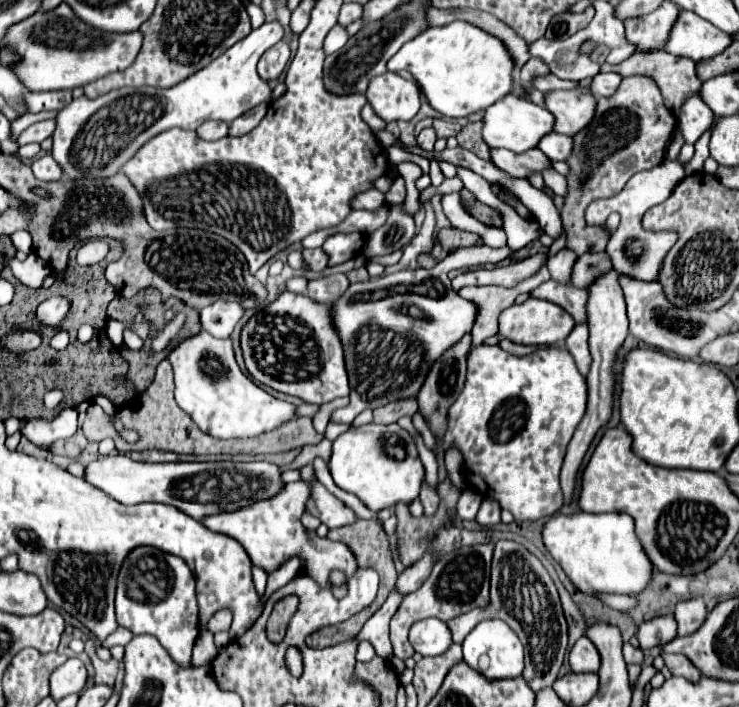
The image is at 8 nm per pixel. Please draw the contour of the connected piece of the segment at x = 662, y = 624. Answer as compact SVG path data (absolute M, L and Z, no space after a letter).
M660 615L644 621L638 627L638 641L642 649L666 645L676 637L676 619L672 615Z

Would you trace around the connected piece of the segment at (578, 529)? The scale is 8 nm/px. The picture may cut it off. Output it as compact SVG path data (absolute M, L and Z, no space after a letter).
M572 513L554 515L542 527L542 543L570 581L584 593L622 593L642 591L654 567L650 565L636 533L634 521L626 513Z

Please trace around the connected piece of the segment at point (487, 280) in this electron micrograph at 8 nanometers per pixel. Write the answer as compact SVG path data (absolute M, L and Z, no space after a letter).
M532 255L524 261L510 263L504 267L492 267L492 269L470 269L466 273L460 273L452 279L452 289L458 293L466 285L500 285L500 287L514 287L522 279L530 277L530 273L536 273L540 265L546 263L546 255Z

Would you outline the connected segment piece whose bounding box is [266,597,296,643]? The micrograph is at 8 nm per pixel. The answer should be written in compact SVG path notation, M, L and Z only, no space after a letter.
M286 597L286 599L282 599L282 601L274 607L274 611L272 611L270 619L268 619L268 627L266 627L268 639L270 639L272 643L280 643L280 641L284 639L286 623L288 623L288 619L292 617L294 611L296 611L296 599L294 599L294 597Z

